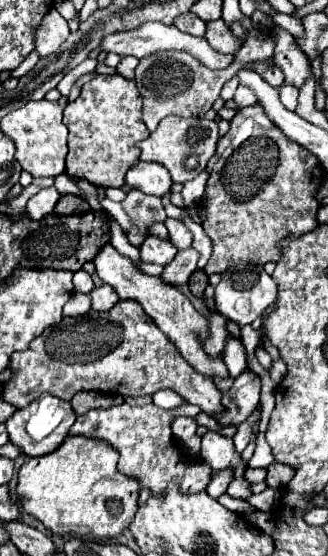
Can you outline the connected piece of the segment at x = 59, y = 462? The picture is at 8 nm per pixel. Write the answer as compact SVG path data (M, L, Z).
M82 436L68 440L50 454L44 454L40 458L28 458L20 470L18 470L18 498L24 506L24 510L40 520L52 534L74 534L74 536L86 536L92 540L106 540L120 536L132 522L136 510L138 510L138 484L136 480L128 480L128 476L120 474L116 470L116 450L108 448L104 442L98 440L84 440Z

